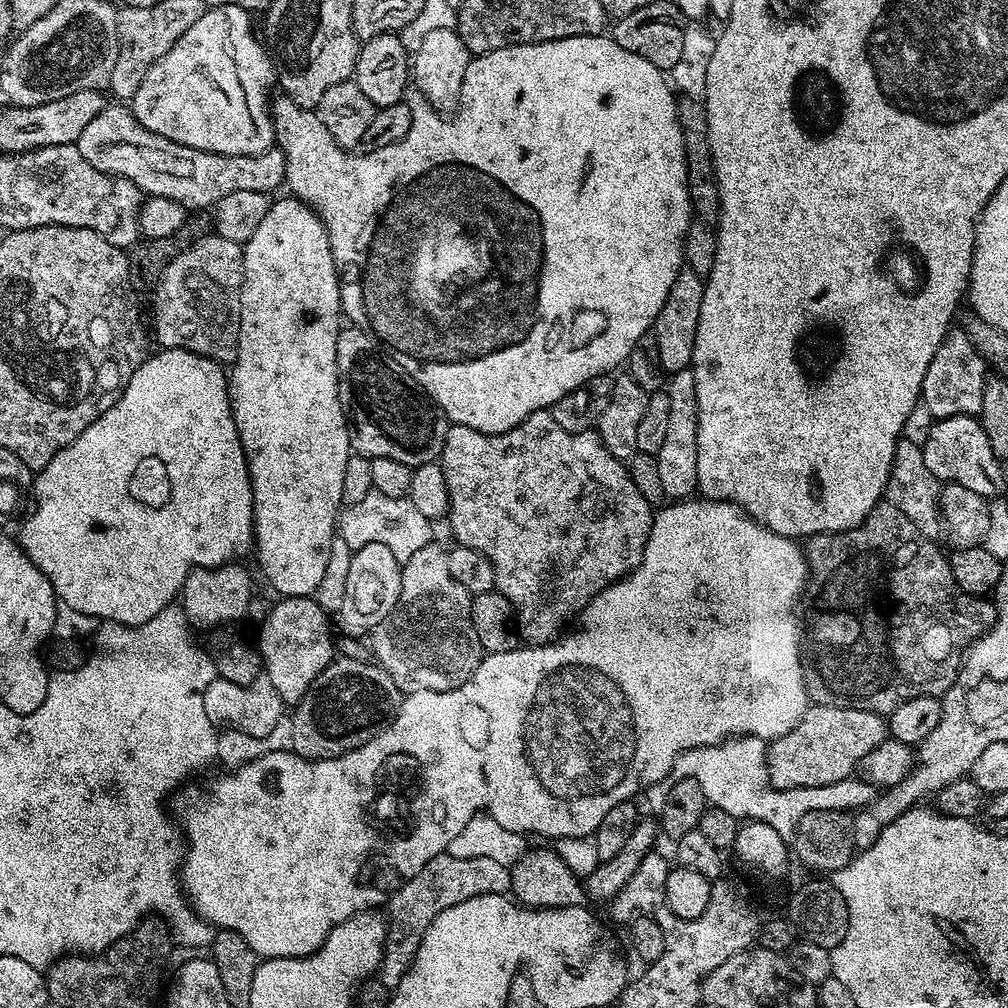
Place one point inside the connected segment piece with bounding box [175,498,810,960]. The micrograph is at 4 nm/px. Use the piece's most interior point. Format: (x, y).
(699, 645)

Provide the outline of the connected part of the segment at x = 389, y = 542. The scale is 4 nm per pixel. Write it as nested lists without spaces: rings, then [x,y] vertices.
[[[374,491],[368,492],[362,502],[347,505],[338,517],[338,534],[346,546],[355,550],[370,542],[382,542],[401,562],[433,543],[432,526],[433,521],[424,517],[408,498],[386,498],[386,494]]]

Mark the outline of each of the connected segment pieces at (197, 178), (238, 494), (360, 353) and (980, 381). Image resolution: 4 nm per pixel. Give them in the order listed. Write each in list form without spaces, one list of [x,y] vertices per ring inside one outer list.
[[[120,102],[109,103],[96,118],[91,119],[75,145],[82,158],[94,166],[94,170],[130,178],[130,182],[138,185],[145,197],[170,198],[185,210],[211,209],[218,198],[226,198],[226,194],[235,194],[238,190],[258,190],[272,194],[276,187],[284,184],[286,162],[283,148],[273,146],[253,156],[194,150],[146,130],[136,120],[131,107]]]
[[[165,348],[165,349],[163,349],[163,350],[156,350],[156,351],[153,351],[153,352],[152,352],[152,353],[151,353],[151,355],[149,355],[149,356],[148,356],[148,357],[147,357],[147,358],[145,358],[145,359],[144,359],[144,361],[143,361],[143,362],[142,362],[142,366],[138,366],[138,370],[137,370],[137,371],[136,371],[136,375],[135,375],[135,377],[134,377],[134,379],[133,379],[133,380],[131,380],[131,382],[129,382],[129,383],[128,383],[128,386],[127,386],[127,388],[125,388],[125,390],[124,390],[124,392],[123,392],[123,393],[122,393],[122,395],[121,395],[121,396],[120,396],[120,397],[119,397],[119,398],[118,398],[118,402],[114,402],[114,406],[110,406],[110,410],[106,410],[106,414],[102,414],[102,415],[101,415],[101,416],[99,416],[99,418],[97,418],[97,420],[95,420],[95,421],[94,421],[94,422],[90,422],[90,426],[86,426],[86,430],[82,430],[82,434],[78,434],[78,438],[74,438],[74,442],[70,442],[70,446],[66,446],[66,447],[65,447],[65,448],[63,448],[63,449],[62,449],[62,450],[58,450],[58,454],[54,454],[54,458],[50,458],[50,462],[49,462],[49,463],[48,463],[48,465],[46,465],[46,466],[45,466],[45,467],[44,467],[44,468],[41,468],[41,469],[39,469],[39,471],[37,471],[37,472],[36,472],[36,473],[35,473],[35,476],[34,476],[34,485],[35,485],[35,484],[36,484],[36,496],[37,496],[37,498],[38,498],[38,499],[40,499],[40,501],[38,501],[38,502],[37,502],[37,504],[36,504],[36,509],[34,509],[34,510],[33,510],[33,512],[32,512],[32,517],[30,517],[30,518],[29,518],[29,520],[28,520],[28,521],[26,521],[26,522],[25,522],[25,524],[24,524],[24,525],[22,525],[22,526],[21,526],[21,528],[20,528],[20,536],[19,536],[19,535],[18,535],[18,543],[19,543],[19,545],[20,545],[20,547],[21,547],[21,548],[23,548],[23,549],[24,549],[24,552],[25,552],[25,554],[26,554],[26,555],[27,555],[27,556],[28,556],[28,557],[29,557],[29,558],[30,558],[30,562],[34,562],[34,566],[38,566],[38,570],[42,570],[42,574],[46,574],[46,578],[47,578],[47,579],[48,579],[48,581],[49,581],[49,582],[50,582],[50,586],[51,586],[51,587],[52,587],[52,588],[53,588],[53,590],[55,590],[55,591],[56,591],[56,599],[57,599],[57,601],[59,601],[59,603],[61,603],[61,604],[65,604],[65,605],[66,605],[66,606],[70,606],[70,607],[72,607],[72,608],[73,608],[73,609],[74,609],[74,610],[79,610],[79,611],[80,611],[80,613],[82,613],[82,614],[90,614],[90,615],[91,615],[91,616],[94,616],[94,617],[96,617],[96,619],[97,619],[97,621],[100,621],[100,622],[111,622],[111,623],[114,623],[114,624],[129,624],[129,625],[130,625],[130,626],[138,626],[138,625],[139,625],[139,624],[145,624],[145,623],[146,623],[146,622],[150,622],[150,618],[154,618],[154,617],[155,617],[155,616],[156,616],[156,615],[157,615],[157,614],[158,614],[158,613],[159,613],[159,612],[161,612],[161,611],[162,611],[162,609],[163,609],[163,608],[167,608],[167,607],[169,607],[169,605],[171,605],[171,604],[172,604],[172,603],[173,603],[173,601],[175,601],[175,600],[172,600],[172,599],[174,599],[174,598],[175,598],[175,596],[176,596],[176,599],[177,599],[177,597],[179,597],[179,596],[180,596],[180,595],[181,595],[181,592],[182,592],[182,589],[183,589],[183,587],[184,587],[184,583],[185,583],[185,582],[186,582],[186,578],[187,578],[187,577],[188,577],[188,576],[189,576],[189,575],[190,575],[190,573],[191,573],[191,572],[192,572],[192,570],[193,570],[193,569],[194,569],[194,568],[216,568],[216,567],[218,567],[218,565],[219,565],[219,564],[226,564],[226,563],[229,563],[229,562],[232,562],[232,561],[235,561],[235,560],[236,560],[236,559],[237,559],[237,558],[244,558],[244,557],[240,557],[240,556],[244,556],[244,555],[246,555],[246,554],[247,554],[247,552],[248,552],[248,555],[249,555],[249,552],[250,552],[250,549],[251,549],[251,548],[252,548],[252,547],[253,547],[253,544],[254,544],[254,537],[253,537],[253,534],[252,534],[252,487],[251,487],[251,486],[250,486],[250,474],[249,474],[249,473],[248,473],[248,467],[247,467],[247,466],[246,466],[246,454],[245,454],[245,453],[244,453],[244,451],[243,451],[243,450],[242,450],[242,442],[241,442],[241,441],[240,441],[240,439],[239,439],[239,438],[238,438],[238,430],[237,430],[237,429],[236,429],[236,427],[235,427],[235,426],[234,426],[234,414],[233,414],[233,413],[232,413],[232,403],[231,403],[231,402],[230,402],[230,398],[229,398],[229,397],[228,397],[228,376],[227,376],[227,375],[226,375],[226,372],[225,372],[225,369],[224,369],[224,368],[223,368],[223,367],[222,367],[222,366],[221,366],[221,365],[220,365],[220,364],[219,364],[219,362],[217,362],[217,361],[216,361],[216,360],[212,360],[212,359],[210,359],[210,358],[209,358],[209,356],[200,356],[200,355],[199,355],[199,354],[198,354],[198,353],[197,353],[197,352],[187,352],[187,351],[186,351],[186,350],[182,350],[182,349],[181,349],[181,348]]]
[[[355,326],[341,327],[336,347],[338,362],[338,398],[348,419],[348,441],[352,444],[352,452],[365,458],[395,458],[398,462],[406,462],[406,466],[416,469],[424,463],[439,461],[442,446],[446,442],[446,430],[450,423],[447,416],[436,401],[431,400],[410,374],[394,362],[392,355],[384,351],[376,337]]]
[[[953,327],[946,334],[938,354],[930,361],[926,378],[922,378],[920,395],[922,402],[930,410],[933,420],[954,418],[955,416],[979,417],[982,410],[982,394],[990,375],[990,365],[984,355],[974,346],[963,327]]]

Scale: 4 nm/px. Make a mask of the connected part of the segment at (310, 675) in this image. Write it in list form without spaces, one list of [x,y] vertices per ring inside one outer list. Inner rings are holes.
[[[286,596],[277,599],[271,605],[268,616],[259,625],[260,644],[258,651],[262,661],[263,675],[267,676],[270,686],[278,690],[285,706],[294,706],[310,690],[314,678],[326,670],[326,666],[334,659],[334,640],[332,644],[332,628],[328,625],[329,613],[312,596]]]

